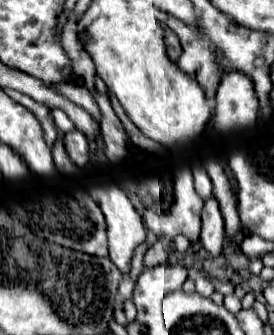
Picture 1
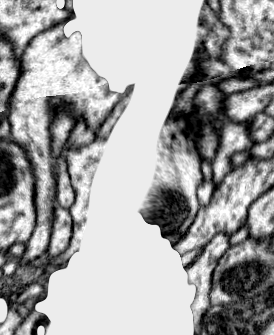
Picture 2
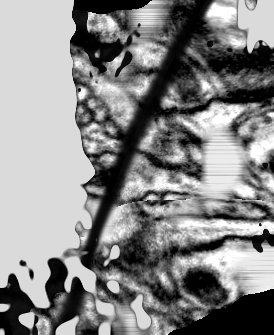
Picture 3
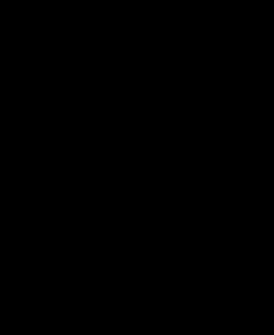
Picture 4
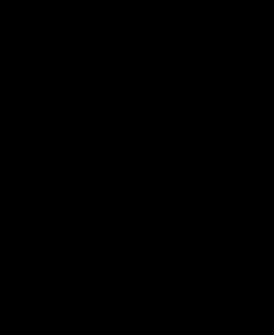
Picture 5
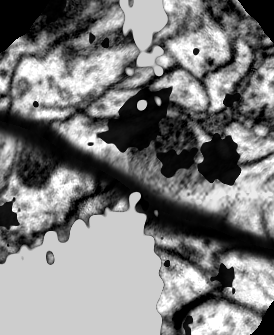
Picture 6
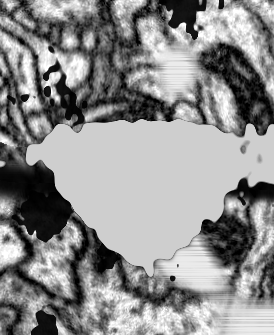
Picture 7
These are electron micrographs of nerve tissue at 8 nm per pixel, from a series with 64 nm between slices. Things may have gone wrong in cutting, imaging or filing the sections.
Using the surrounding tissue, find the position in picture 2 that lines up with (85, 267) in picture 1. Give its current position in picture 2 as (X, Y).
(231, 316)

